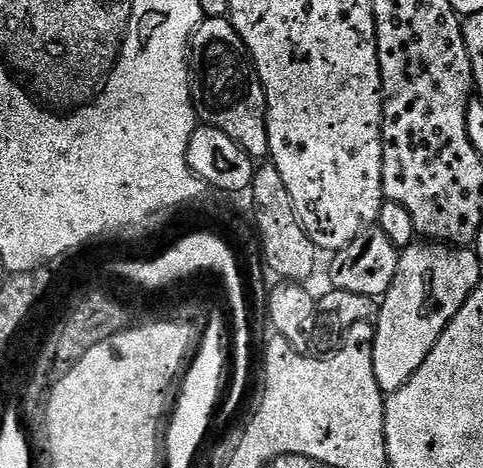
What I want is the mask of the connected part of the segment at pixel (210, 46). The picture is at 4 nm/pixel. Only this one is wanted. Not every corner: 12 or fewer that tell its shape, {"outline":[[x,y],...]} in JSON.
{"outline":[[229,19],[190,39],[192,99],[256,162],[266,91]]}

